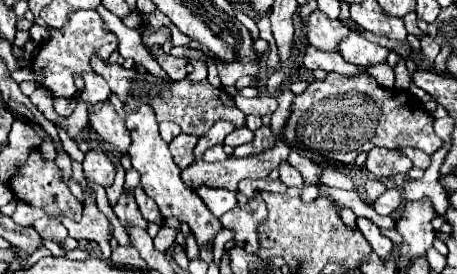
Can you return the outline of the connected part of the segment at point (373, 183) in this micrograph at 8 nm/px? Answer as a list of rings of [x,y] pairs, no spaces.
[[[368,180],[368,182],[364,184],[364,188],[366,188],[366,198],[368,198],[368,202],[374,202],[380,194],[386,192],[386,186],[384,186],[380,180]]]

